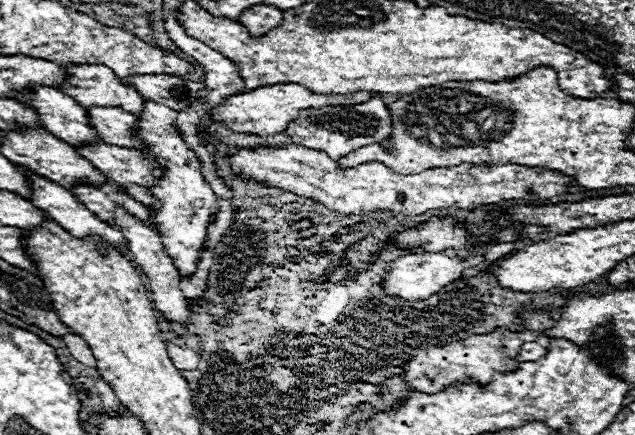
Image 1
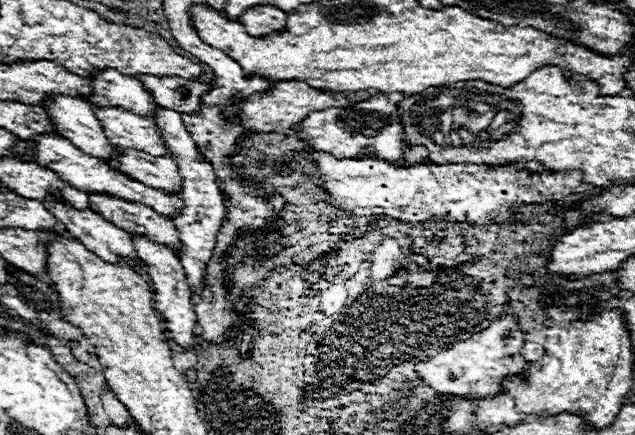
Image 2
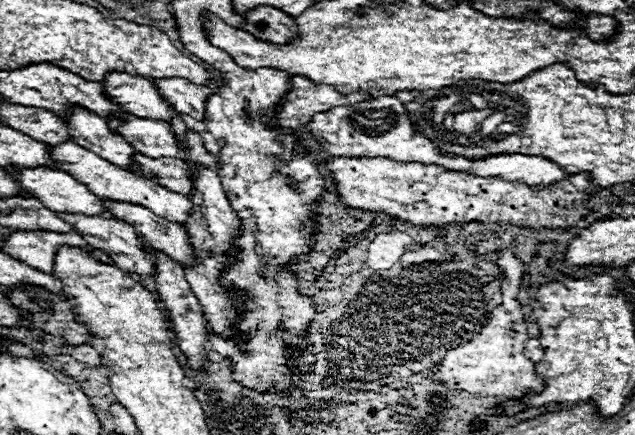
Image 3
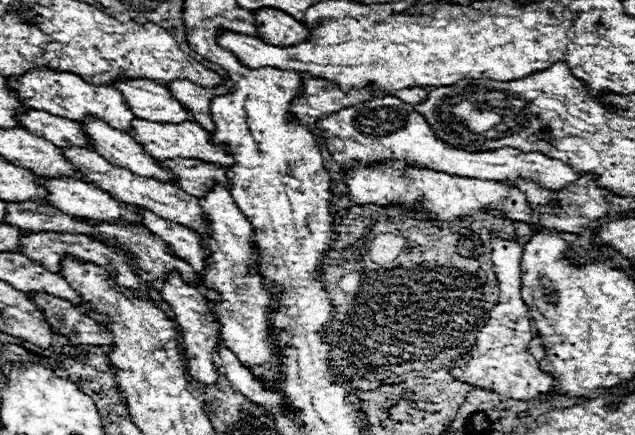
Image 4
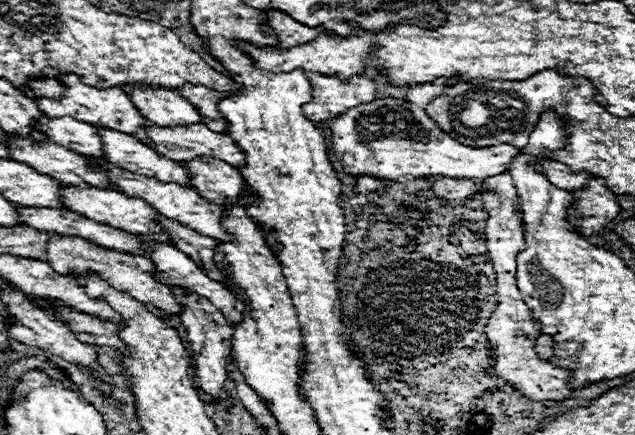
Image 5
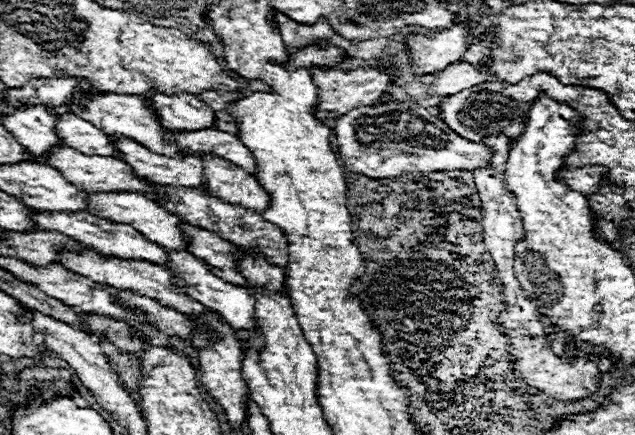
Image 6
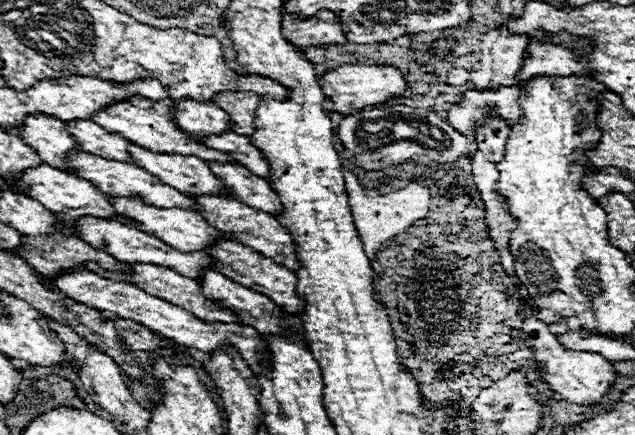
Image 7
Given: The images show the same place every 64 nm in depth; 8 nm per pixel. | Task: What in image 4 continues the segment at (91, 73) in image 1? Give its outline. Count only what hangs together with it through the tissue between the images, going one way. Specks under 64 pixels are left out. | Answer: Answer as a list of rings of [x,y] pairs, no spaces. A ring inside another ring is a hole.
[[[118,78],[112,86],[124,94],[124,100],[132,112],[136,116],[144,116],[144,120],[172,120],[172,124],[192,120],[192,114],[182,108],[182,104],[162,84],[152,80]]]

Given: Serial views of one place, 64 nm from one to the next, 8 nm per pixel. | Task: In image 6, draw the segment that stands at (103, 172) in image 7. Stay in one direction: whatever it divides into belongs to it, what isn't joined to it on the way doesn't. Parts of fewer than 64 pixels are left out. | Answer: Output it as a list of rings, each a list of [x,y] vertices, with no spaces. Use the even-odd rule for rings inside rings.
[[[62,146],[62,148],[54,148],[48,158],[36,158],[36,162],[50,164],[58,172],[62,172],[70,182],[74,182],[76,186],[88,188],[90,192],[140,192],[140,194],[148,196],[148,200],[156,200],[152,182],[148,182],[146,178],[140,178],[132,170],[132,166],[128,166],[126,162],[112,158],[112,156],[88,156],[88,154],[76,152],[68,146]]]

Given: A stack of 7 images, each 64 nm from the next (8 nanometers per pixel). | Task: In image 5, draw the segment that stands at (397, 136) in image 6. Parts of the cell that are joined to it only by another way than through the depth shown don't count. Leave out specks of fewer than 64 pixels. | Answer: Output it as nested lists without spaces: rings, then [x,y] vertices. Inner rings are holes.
[[[376,98],[368,104],[350,108],[330,122],[332,146],[346,174],[366,174],[386,180],[402,176],[450,176],[484,178],[510,168],[518,148],[500,144],[488,148],[468,148],[444,134],[424,108],[398,98]]]

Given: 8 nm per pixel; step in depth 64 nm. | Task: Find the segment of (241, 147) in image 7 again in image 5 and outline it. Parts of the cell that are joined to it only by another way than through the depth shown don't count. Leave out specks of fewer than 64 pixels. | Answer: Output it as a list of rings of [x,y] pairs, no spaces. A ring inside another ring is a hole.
[[[192,124],[192,126],[176,126],[176,128],[162,128],[162,126],[148,126],[148,136],[154,140],[154,148],[160,156],[170,160],[192,160],[192,156],[216,156],[218,160],[224,160],[232,166],[242,168],[246,164],[244,150],[226,134],[212,132],[204,124]]]

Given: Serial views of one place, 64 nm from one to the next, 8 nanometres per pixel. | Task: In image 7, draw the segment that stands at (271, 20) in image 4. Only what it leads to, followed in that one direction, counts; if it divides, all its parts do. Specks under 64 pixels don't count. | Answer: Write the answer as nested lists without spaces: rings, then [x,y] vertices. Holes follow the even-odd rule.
[[[320,10],[312,18],[300,18],[296,14],[282,16],[282,34],[300,48],[306,46],[328,46],[328,44],[348,44],[340,16],[334,12]]]

